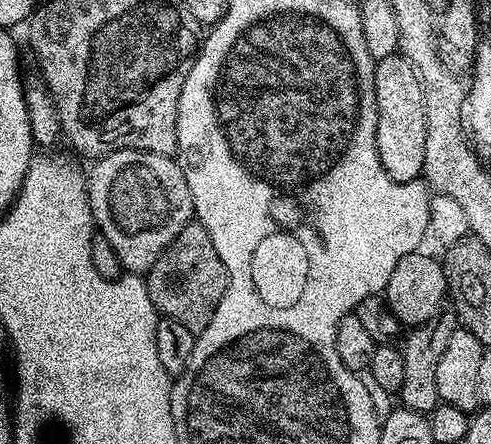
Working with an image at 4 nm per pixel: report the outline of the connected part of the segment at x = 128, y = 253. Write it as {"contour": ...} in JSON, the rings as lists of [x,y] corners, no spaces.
{"contour":[[[115,150],[95,159],[96,166],[87,175],[88,203],[92,209],[92,220],[95,229],[114,248],[121,267],[137,276],[143,275],[152,267],[154,260],[162,256],[162,252],[182,232],[188,222],[193,221],[194,211],[190,188],[186,184],[186,176],[182,172],[179,161],[167,154],[155,154],[145,150]]]}

